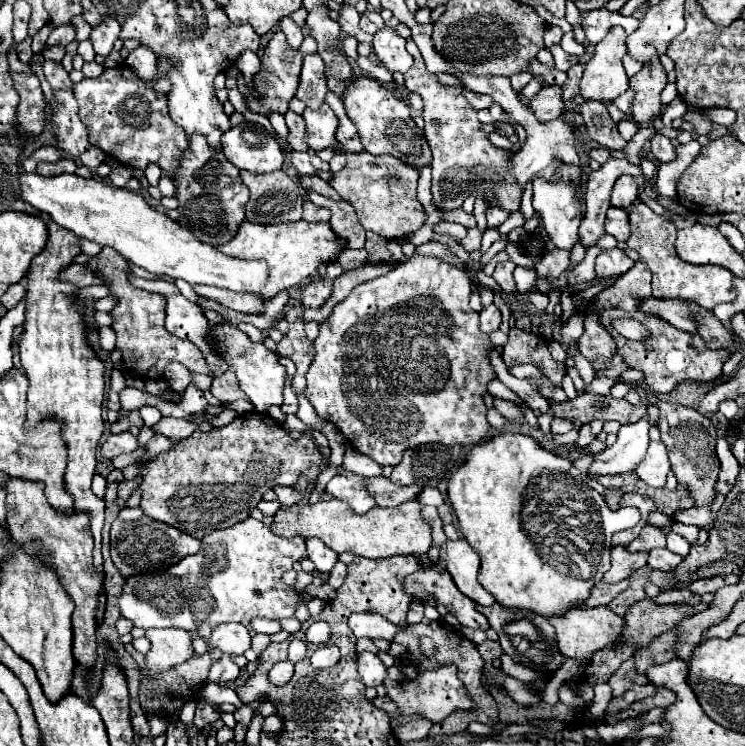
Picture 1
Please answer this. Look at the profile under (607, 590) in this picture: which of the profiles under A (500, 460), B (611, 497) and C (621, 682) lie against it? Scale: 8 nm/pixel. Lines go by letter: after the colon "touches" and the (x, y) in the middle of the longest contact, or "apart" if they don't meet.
A: touches (590, 593)
B: apart
C: apart

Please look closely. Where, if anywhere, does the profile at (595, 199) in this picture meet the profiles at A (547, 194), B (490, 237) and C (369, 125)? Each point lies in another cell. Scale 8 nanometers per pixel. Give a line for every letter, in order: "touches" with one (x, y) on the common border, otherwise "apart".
A: touches (580, 222)
B: apart
C: apart

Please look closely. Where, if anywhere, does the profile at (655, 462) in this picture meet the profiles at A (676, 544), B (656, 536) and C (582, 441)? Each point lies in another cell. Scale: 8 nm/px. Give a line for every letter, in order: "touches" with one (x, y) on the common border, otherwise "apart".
A: apart
B: apart
C: apart

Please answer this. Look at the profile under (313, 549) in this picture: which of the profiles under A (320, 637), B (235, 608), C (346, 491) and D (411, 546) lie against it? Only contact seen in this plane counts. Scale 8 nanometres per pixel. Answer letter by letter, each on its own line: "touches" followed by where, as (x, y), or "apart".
A: apart
B: touches (305, 547)
C: apart
D: touches (324, 543)

